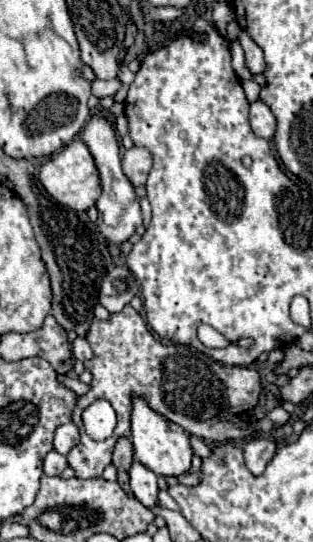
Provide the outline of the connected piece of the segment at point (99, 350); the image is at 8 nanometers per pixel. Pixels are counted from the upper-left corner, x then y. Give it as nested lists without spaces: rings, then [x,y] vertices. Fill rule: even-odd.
[[[131,305],[111,315],[109,321],[93,319],[85,339],[93,349],[95,361],[85,361],[85,371],[93,375],[93,381],[89,391],[77,397],[73,409],[73,423],[81,431],[81,441],[69,451],[67,461],[75,469],[75,477],[99,477],[109,465],[117,437],[129,435],[129,397],[133,393],[141,393],[157,413],[181,425],[189,435],[205,439],[207,445],[249,437],[255,431],[239,415],[259,403],[261,377],[255,369],[221,365],[193,347],[163,345],[151,335],[143,317]],[[95,399],[109,401],[117,413],[117,427],[105,441],[93,441],[81,423],[81,411]]]

